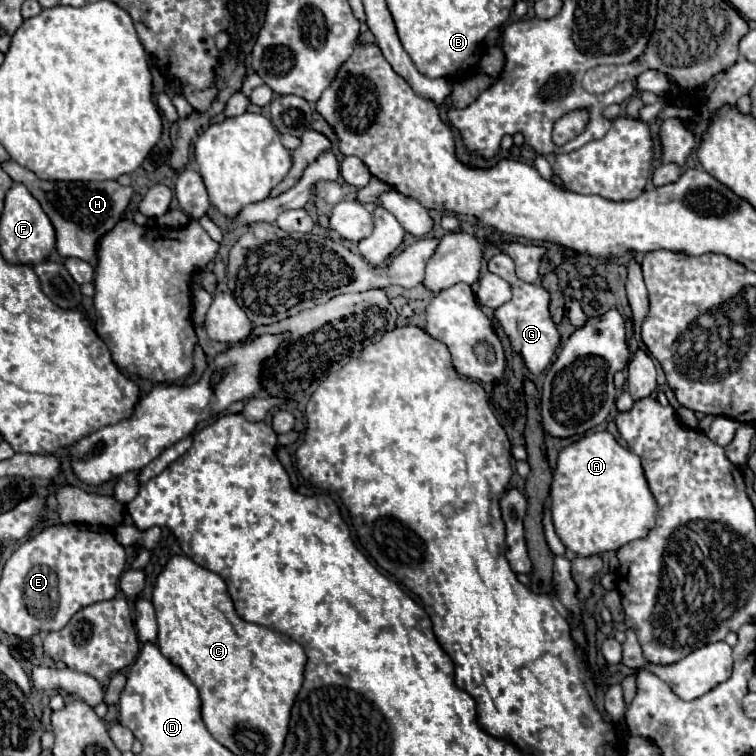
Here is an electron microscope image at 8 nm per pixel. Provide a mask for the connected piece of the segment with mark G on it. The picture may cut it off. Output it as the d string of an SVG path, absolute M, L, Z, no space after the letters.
M495 254L489 260L489 272L497 274L505 282L509 282L511 292L513 292L513 298L509 302L495 308L497 322L501 324L505 336L509 338L513 352L517 352L523 358L527 370L531 374L541 374L551 364L551 358L559 346L559 332L557 332L557 326L553 324L551 312L549 312L551 294L539 284L529 284L529 282L519 280L515 276L515 264L507 254Z

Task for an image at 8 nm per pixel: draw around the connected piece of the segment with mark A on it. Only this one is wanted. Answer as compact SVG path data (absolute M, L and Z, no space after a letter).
M589 432L561 448L551 484L551 516L567 550L577 556L617 550L653 528L655 510L639 456L619 446L611 432Z

